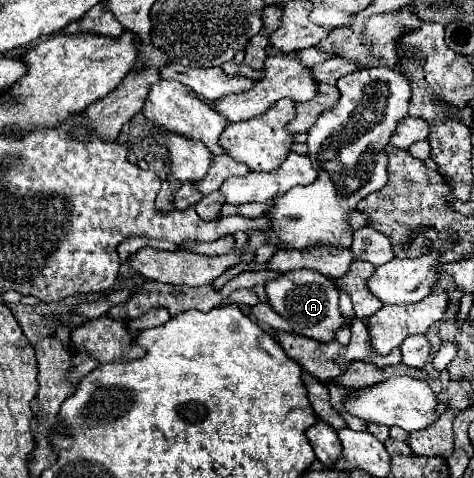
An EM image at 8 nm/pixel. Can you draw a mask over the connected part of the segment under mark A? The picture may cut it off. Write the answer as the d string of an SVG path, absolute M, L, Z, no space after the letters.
M292 270L282 274L278 280L272 280L266 284L266 294L270 300L270 306L290 322L290 326L296 330L296 334L318 340L318 342L332 342L334 332L346 324L346 318L342 316L338 308L338 288L332 282L332 278L324 276L318 270Z

